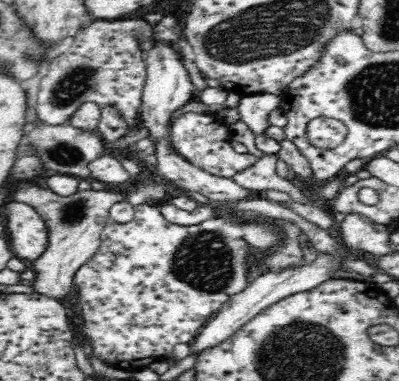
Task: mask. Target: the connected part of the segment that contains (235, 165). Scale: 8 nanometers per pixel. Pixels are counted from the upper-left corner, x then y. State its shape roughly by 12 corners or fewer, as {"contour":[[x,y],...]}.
{"contour":[[186,112],[171,123],[182,157],[231,178],[258,161],[232,149],[217,113]]}

